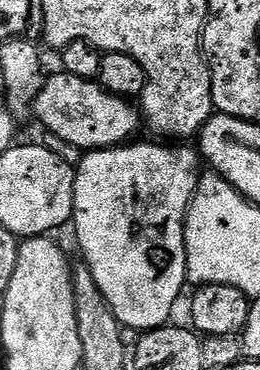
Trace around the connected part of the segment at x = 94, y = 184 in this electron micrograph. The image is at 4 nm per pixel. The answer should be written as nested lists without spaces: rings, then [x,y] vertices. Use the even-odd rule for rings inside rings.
[[[129,141],[118,147],[106,147],[102,151],[89,151],[87,154],[83,156],[84,160],[81,163],[78,163],[76,167],[76,180],[74,181],[74,209],[72,210],[72,223],[74,224],[74,228],[76,227],[76,239],[80,242],[80,251],[84,254],[83,262],[90,269],[90,273],[94,277],[94,281],[98,285],[98,289],[102,291],[102,297],[106,299],[108,304],[110,305],[110,309],[114,313],[114,317],[116,318],[121,325],[125,328],[128,327],[137,327],[137,332],[143,333],[146,331],[152,330],[153,327],[163,327],[165,324],[169,322],[168,319],[172,315],[172,310],[176,307],[176,302],[180,299],[180,294],[183,293],[184,287],[186,288],[186,280],[188,277],[188,262],[186,261],[186,249],[184,248],[184,218],[188,216],[188,206],[190,205],[190,201],[194,197],[194,193],[196,192],[196,187],[200,183],[200,177],[202,174],[202,159],[199,154],[195,150],[192,151],[188,148],[188,145],[165,145],[160,141],[152,141],[156,143],[136,143],[137,141]]]

